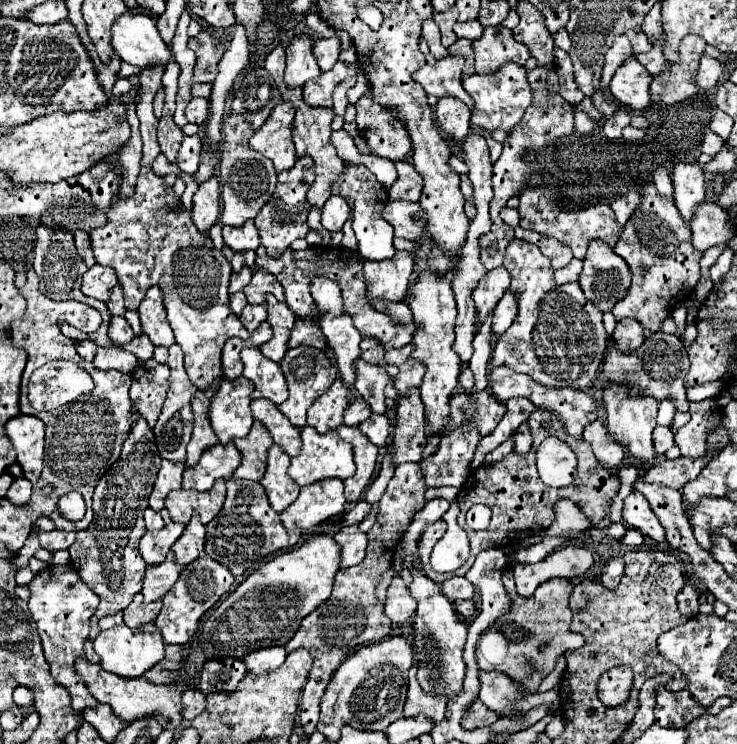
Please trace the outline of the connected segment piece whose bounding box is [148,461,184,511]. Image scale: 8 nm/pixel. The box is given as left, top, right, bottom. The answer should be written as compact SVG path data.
M162 461L162 469L158 473L158 479L154 483L154 491L148 499L150 509L162 511L164 509L164 499L172 489L180 489L182 485L182 471L184 465L174 465L172 461Z

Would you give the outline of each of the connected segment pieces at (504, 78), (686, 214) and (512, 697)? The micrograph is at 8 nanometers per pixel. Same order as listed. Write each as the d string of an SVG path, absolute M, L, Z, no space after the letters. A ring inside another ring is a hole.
M504 65L500 73L494 75L464 75L462 85L474 101L472 125L478 125L490 133L496 129L504 129L506 133L510 133L532 103L532 91L526 83L526 69L520 65Z
M678 163L670 173L672 185L674 185L674 201L682 215L682 219L688 223L694 207L704 201L704 171L700 163Z
M480 671L480 695L478 699L492 711L500 715L512 715L512 713L524 713L530 711L536 705L558 705L560 703L559 693L550 690L548 693L530 693L522 695L520 685L506 677L506 673L500 671Z

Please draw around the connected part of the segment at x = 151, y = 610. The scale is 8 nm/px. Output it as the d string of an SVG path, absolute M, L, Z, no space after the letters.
M138 593L132 601L132 605L128 605L128 609L124 611L124 623L130 627L130 629L138 629L142 627L144 623L152 623L158 613L162 609L162 601L154 601L154 603L144 603L142 601L142 595Z

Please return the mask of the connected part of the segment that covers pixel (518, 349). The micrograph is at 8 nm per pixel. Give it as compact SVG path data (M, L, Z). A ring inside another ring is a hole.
M512 241L504 255L504 267L512 275L510 291L518 297L518 315L510 329L498 339L492 365L508 365L546 387L594 389L608 347L602 311L584 297L578 283L556 285L550 259L532 243Z

